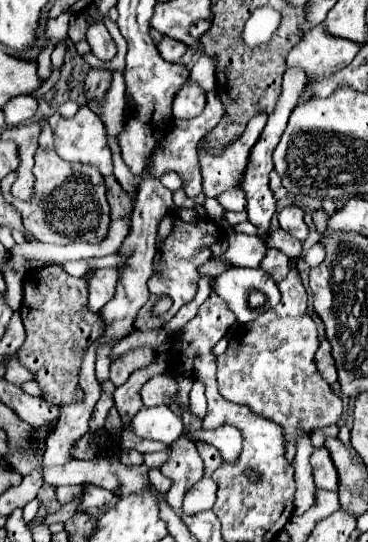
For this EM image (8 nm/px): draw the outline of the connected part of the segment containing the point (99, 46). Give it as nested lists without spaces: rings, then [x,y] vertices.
[[[92,23],[90,29],[88,29],[88,35],[86,35],[86,41],[90,43],[92,53],[98,59],[112,59],[116,55],[114,39],[110,37],[110,33],[108,33],[104,23]]]

